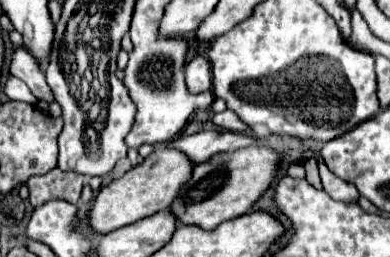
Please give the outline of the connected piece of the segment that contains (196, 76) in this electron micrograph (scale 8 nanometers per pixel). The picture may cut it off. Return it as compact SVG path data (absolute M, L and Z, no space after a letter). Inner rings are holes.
M195 56L185 70L185 82L187 88L193 94L211 90L211 62L207 56Z

